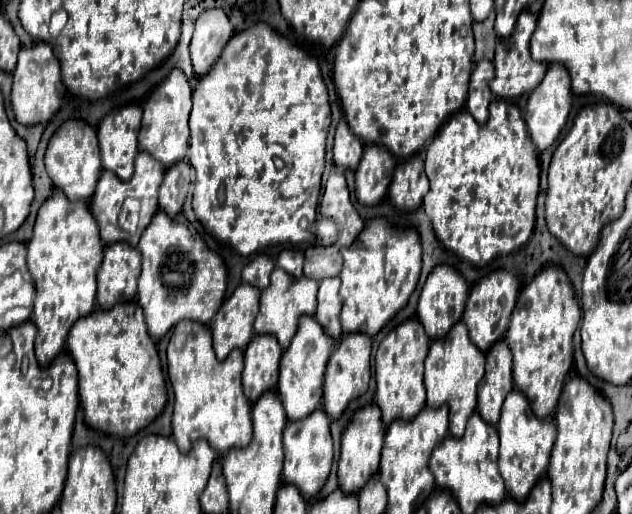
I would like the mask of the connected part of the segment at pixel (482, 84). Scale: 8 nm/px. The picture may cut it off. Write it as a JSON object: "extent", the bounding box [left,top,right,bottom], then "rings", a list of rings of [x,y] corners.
{"extent":[466,59,494,125],"rings":[[[482,59],[470,77],[470,93],[468,93],[466,109],[480,125],[488,121],[488,105],[492,101],[492,91],[488,87],[488,81],[492,79],[492,75],[494,75],[494,63]]]}

